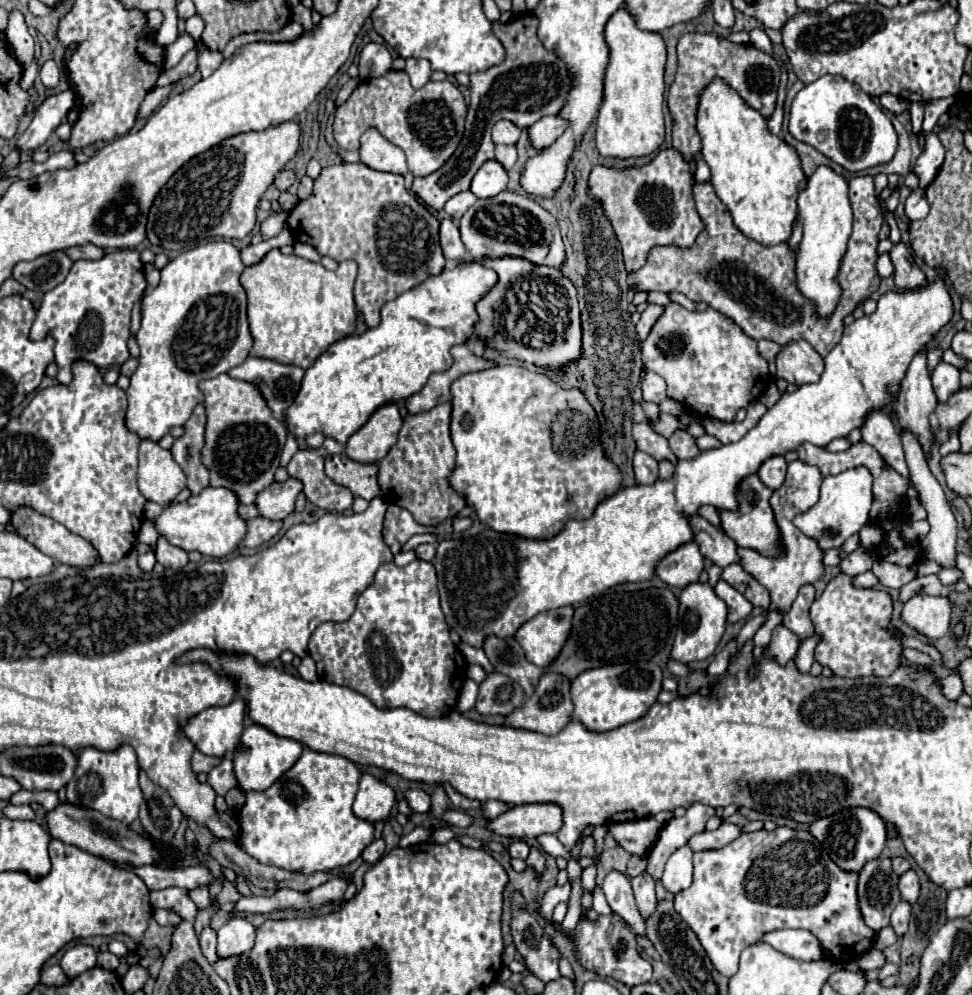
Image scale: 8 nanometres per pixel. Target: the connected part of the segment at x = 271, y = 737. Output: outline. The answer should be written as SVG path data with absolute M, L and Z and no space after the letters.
M249 726L243 730L241 734L241 742L239 742L239 750L235 750L233 754L233 764L235 764L235 778L241 790L249 792L265 792L265 788L269 788L283 772L287 772L297 758L301 756L303 746L295 740L289 738L281 738L275 736L273 732L265 730L263 726Z

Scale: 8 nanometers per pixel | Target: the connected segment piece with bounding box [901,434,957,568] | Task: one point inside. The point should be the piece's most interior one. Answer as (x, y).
(939, 545)

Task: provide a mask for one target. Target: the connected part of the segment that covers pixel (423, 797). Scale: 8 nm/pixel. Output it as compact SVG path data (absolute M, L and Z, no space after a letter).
M407 790L405 798L415 812L427 812L431 808L431 798L423 790Z

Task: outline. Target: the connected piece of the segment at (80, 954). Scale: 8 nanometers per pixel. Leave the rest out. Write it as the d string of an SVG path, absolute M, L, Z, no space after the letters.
M77 944L73 948L69 948L59 966L63 968L63 972L69 976L69 978L75 978L83 972L87 972L89 968L97 966L97 950L91 948L91 946L83 946L83 944Z

